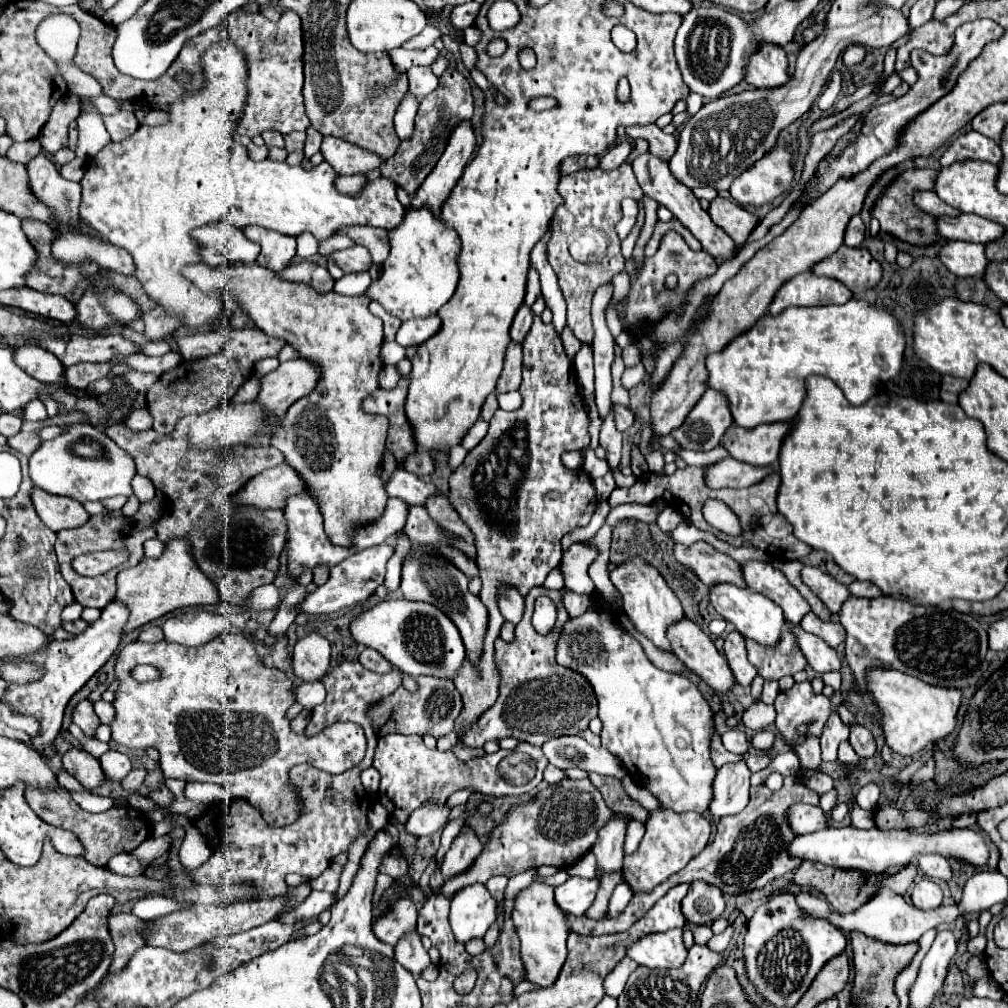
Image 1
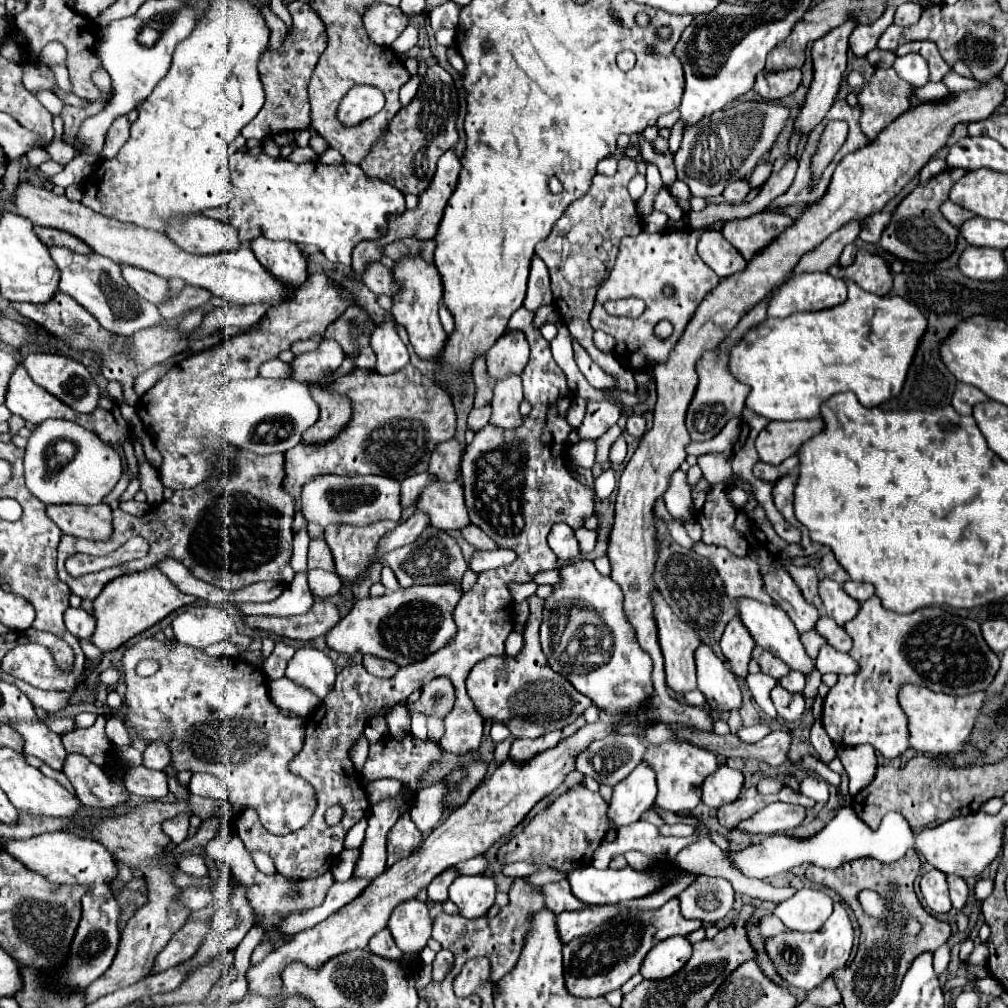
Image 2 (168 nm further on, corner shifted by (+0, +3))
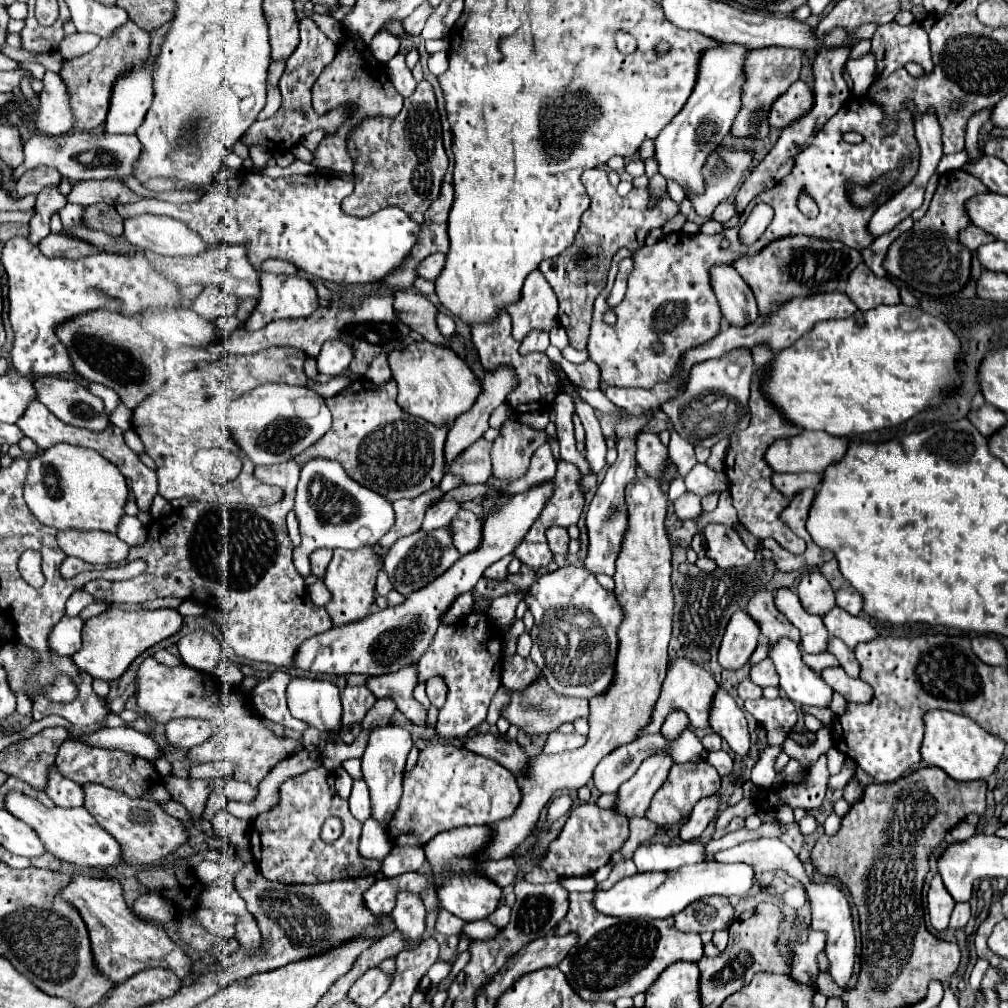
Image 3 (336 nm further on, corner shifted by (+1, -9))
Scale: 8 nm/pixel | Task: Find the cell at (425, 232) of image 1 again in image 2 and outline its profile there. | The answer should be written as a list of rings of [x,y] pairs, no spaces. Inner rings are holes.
[[[406,258],[406,262],[398,262],[394,268],[394,278],[402,282],[402,294],[396,294],[392,314],[408,330],[410,344],[420,360],[438,360],[442,356],[442,348],[448,340],[448,334],[444,332],[440,318],[438,318],[438,306],[442,298],[442,282],[438,278],[438,270],[434,264],[426,266],[424,262],[418,262],[418,258]]]

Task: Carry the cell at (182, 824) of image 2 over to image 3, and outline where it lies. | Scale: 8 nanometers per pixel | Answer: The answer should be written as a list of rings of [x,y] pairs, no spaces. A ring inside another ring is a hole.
[[[165,776],[163,782],[171,798],[175,802],[181,802],[187,808],[191,822],[195,824],[205,810],[205,802],[209,794],[209,780],[187,780],[187,778]]]

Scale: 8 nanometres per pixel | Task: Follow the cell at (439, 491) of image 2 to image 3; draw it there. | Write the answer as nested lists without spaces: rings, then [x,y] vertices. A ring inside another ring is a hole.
[[[461,508],[457,512],[457,518],[453,518],[453,522],[449,522],[447,530],[451,532],[453,544],[461,554],[473,552],[481,542],[481,522],[473,512],[469,512],[465,508]]]

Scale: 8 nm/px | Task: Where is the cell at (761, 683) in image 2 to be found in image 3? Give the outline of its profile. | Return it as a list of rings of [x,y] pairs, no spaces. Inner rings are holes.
[[[749,678],[747,680],[743,680],[741,684],[739,684],[739,696],[743,698],[743,700],[749,700],[749,698],[761,698],[761,688],[757,686],[757,684],[753,684]]]

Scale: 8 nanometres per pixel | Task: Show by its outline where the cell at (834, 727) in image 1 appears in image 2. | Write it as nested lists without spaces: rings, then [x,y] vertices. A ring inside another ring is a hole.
[[[872,596],[862,604],[858,616],[850,620],[844,628],[854,640],[850,656],[860,664],[860,672],[854,676],[840,676],[836,686],[830,688],[824,700],[822,724],[832,742],[840,746],[870,744],[886,760],[894,760],[910,748],[908,718],[902,708],[896,708],[896,696],[900,692],[900,686],[922,684],[934,692],[964,696],[968,692],[986,690],[998,672],[998,656],[986,646],[980,632],[980,624],[970,618],[954,616],[942,608],[922,608],[912,614],[896,614],[884,610],[880,600]]]

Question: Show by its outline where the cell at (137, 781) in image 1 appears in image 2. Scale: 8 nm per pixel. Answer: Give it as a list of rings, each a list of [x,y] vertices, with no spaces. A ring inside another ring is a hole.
[[[152,742],[144,750],[144,766],[152,770],[164,770],[170,764],[170,748],[164,742]]]

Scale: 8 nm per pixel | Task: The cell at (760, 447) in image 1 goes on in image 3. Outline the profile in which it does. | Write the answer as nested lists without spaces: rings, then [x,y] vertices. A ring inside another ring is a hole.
[[[801,432],[793,438],[773,442],[765,460],[773,472],[823,472],[829,464],[841,460],[849,438],[825,432]]]

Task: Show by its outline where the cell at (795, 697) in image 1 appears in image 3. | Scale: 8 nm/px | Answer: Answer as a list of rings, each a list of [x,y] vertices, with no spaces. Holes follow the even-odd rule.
[[[789,698],[747,700],[745,710],[765,726],[769,744],[781,744],[797,724],[797,708]]]

